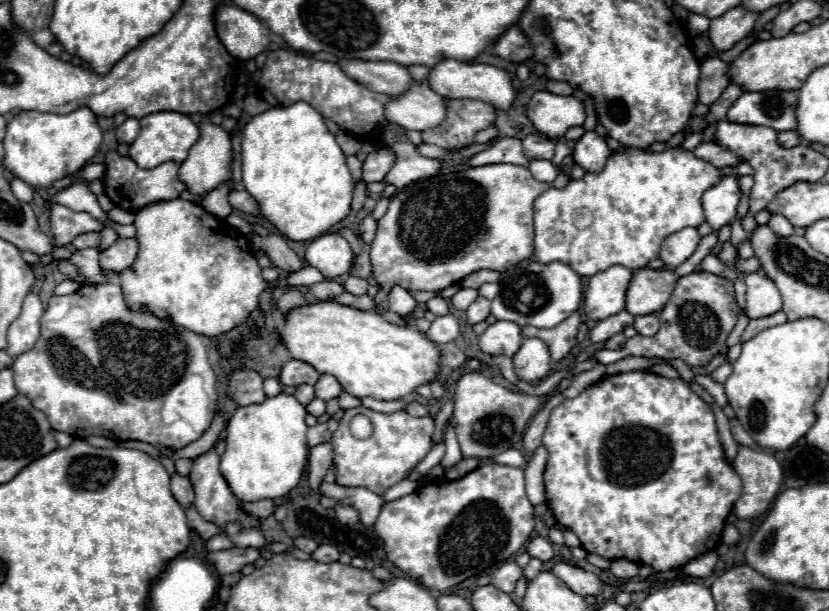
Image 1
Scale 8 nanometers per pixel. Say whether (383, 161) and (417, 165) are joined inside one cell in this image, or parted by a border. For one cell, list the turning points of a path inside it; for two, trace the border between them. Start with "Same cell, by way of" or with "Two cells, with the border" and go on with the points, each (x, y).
Two cells, with the border (367, 184), (381, 182), (388, 175), (390, 170), (394, 167), (396, 155), (394, 154), (394, 151), (389, 147), (389, 145)

